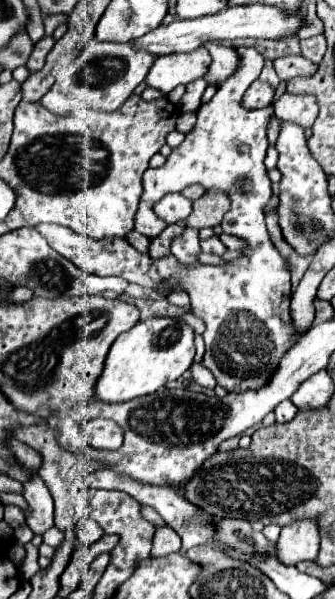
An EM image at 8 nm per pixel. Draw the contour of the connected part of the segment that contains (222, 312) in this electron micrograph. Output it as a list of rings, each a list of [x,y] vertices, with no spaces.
[[[244,47],[238,49],[238,55],[240,67],[236,75],[218,85],[216,95],[208,103],[202,103],[198,107],[198,121],[194,129],[186,135],[184,143],[170,153],[162,167],[146,169],[142,177],[144,201],[140,203],[140,211],[136,213],[136,231],[148,237],[160,235],[166,223],[154,215],[152,203],[156,203],[156,199],[164,197],[166,193],[182,191],[192,183],[200,183],[206,189],[226,193],[232,201],[232,207],[224,215],[220,225],[222,231],[244,237],[248,241],[248,249],[244,251],[242,259],[230,261],[222,267],[187,266],[182,265],[173,255],[168,259],[152,259],[150,255],[136,251],[124,239],[94,241],[76,235],[68,227],[46,223],[36,225],[36,231],[44,235],[44,239],[60,255],[72,259],[72,263],[76,263],[76,267],[86,273],[96,273],[102,277],[118,275],[142,287],[168,281],[174,287],[184,289],[192,299],[192,313],[196,317],[202,317],[206,325],[206,331],[202,333],[206,341],[202,365],[212,371],[218,385],[224,387],[228,393],[264,387],[278,369],[278,363],[288,347],[296,345],[308,331],[298,331],[294,325],[294,319],[290,315],[290,271],[286,271],[284,259],[274,247],[264,221],[264,207],[272,197],[272,181],[264,165],[268,149],[266,125],[272,115],[272,107],[254,111],[242,107],[242,95],[248,89],[248,83],[258,79],[264,57],[256,49]]]

